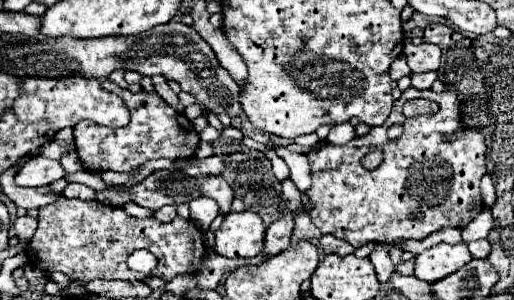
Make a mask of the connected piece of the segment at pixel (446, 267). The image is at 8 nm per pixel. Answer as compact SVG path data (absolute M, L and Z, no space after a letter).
M439 243L415 257L415 277L427 283L433 283L461 269L471 259L473 257L465 243L459 243L459 245Z

